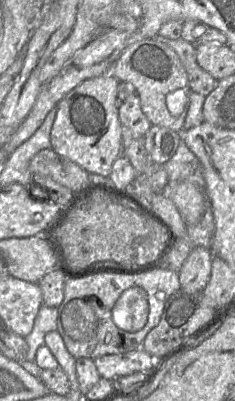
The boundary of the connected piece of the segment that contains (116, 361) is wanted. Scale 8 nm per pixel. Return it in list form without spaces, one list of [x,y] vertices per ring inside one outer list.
[[[142,348],[122,354],[104,355],[94,360],[102,378],[112,380],[135,372],[146,372],[154,358]]]

